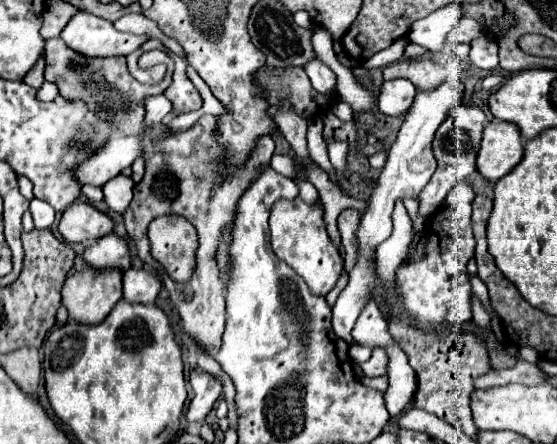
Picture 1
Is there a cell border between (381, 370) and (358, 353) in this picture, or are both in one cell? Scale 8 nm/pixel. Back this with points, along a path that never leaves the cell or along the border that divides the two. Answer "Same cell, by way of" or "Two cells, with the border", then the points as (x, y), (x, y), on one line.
Two cells, with the border (359, 367), (371, 358), (374, 348)

